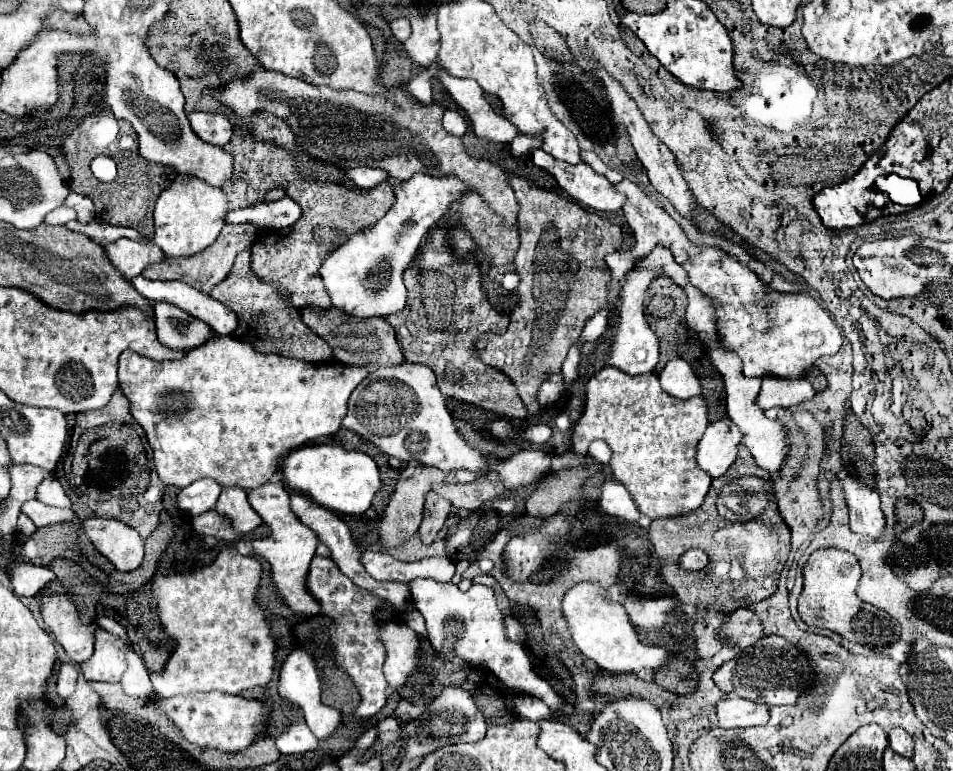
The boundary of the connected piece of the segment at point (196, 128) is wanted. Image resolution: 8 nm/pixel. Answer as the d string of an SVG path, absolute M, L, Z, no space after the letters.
M190 113L188 115L192 131L206 143L224 147L232 137L232 125L222 115L216 113Z

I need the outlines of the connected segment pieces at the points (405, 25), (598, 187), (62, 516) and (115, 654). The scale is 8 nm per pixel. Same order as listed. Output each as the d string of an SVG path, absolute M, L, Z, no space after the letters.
M406 17L394 19L394 21L390 23L390 27L392 27L392 33L394 33L394 37L396 37L398 41L406 41L406 39L410 37L410 21L408 21Z
M536 149L532 153L532 161L536 167L548 171L558 181L560 189L566 191L574 201L596 209L596 211L618 211L624 203L624 195L616 193L612 189L612 183L598 175L590 165L578 163L558 163L552 155L548 155L542 149Z
M32 499L32 501L24 503L22 513L26 513L34 521L36 527L68 521L68 511L66 509L56 509L56 507L44 505L38 499Z
M98 627L94 631L94 653L82 663L82 673L88 681L116 683L126 671L126 645L120 637Z

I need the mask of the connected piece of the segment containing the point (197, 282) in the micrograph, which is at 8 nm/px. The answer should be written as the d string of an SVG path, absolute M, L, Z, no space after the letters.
M228 223L222 229L222 233L218 235L218 239L210 247L206 247L204 251L200 251L196 255L190 255L190 257L164 257L160 263L148 265L142 271L142 275L146 279L176 279L176 281L184 281L190 287L208 293L214 285L218 285L218 281L222 281L228 275L228 271L230 271L230 267L234 263L234 257L238 253L250 249L256 241L258 241L258 229L254 225L248 225L248 223L232 225L232 223Z

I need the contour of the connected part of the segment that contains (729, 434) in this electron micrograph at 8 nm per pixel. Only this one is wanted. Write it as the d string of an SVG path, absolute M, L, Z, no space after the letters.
M730 417L710 423L696 451L700 467L712 477L724 475L726 469L736 461L742 439L742 431L736 427L736 423L730 421Z

